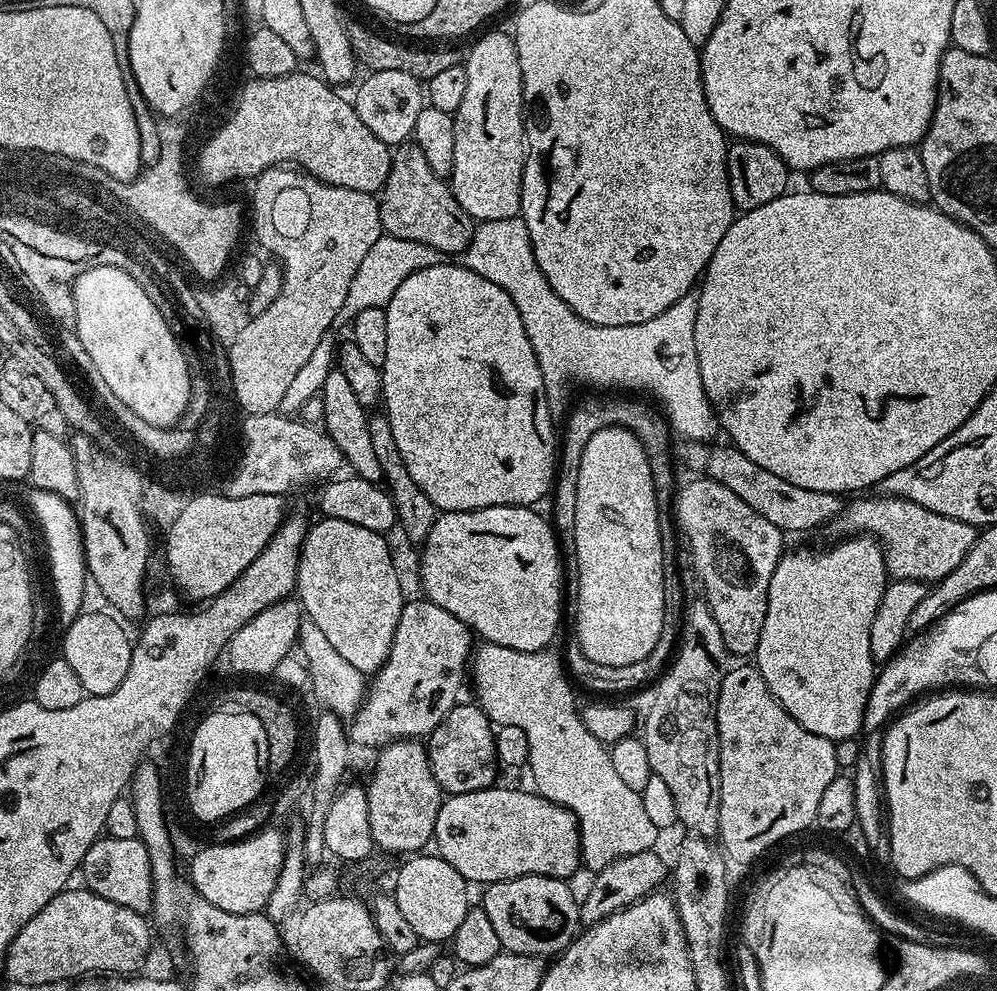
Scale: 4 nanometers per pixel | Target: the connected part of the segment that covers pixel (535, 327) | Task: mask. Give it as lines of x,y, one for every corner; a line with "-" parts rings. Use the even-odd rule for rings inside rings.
521,215
477,223
472,241
462,253
462,263
474,270
474,274
482,274
482,278
494,282
494,286
502,286
514,300
522,316
522,326
526,326
526,338
530,338
530,346
534,346
542,370
549,408
559,410
567,402
572,388
627,390
655,401
671,431
675,435
677,432
681,441
715,441
718,417
706,398
694,346
694,318
698,318
695,295
678,298
674,306
645,324
598,326
586,322
586,318
574,314
574,310
554,294
550,282
546,282
546,274
542,274
534,258
530,230
526,230

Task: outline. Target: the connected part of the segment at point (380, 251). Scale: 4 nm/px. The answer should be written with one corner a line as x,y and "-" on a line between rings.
382,234
370,250
366,250
366,258
358,265
354,278
350,281
350,290
346,294
344,312
355,314
367,308
387,308
390,298
394,298
394,290
402,286
410,274
418,270
426,270
430,266
441,263
441,253
435,252
430,246
422,246
422,242
406,242
406,238
394,238

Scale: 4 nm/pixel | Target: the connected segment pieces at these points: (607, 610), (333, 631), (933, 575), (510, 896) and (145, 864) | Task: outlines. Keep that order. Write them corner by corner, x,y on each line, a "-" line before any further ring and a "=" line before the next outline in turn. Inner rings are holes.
600,432
592,444
588,444
588,452
583,452
580,463
580,516
576,516
576,544
580,544
580,640
584,648
588,648
588,656
596,656
596,660
604,660
604,664
628,664
628,660
640,660
644,652
650,651
656,644
656,632
660,632
660,540
656,540
656,508
652,508
652,484
648,484
648,464
644,464
644,452
640,452
640,444
628,436
628,432
=
320,518
317,521
317,524
313,523
309,527
308,533
304,535
304,545
300,551
300,565
296,575
298,603
306,613
307,619
312,620
314,626
318,626
318,630
322,630
322,634
326,634
330,646
334,646
334,650
338,650
338,654
342,654
342,658
346,658
346,662
350,662
350,666
354,666
354,670
365,674
375,674
390,654
390,642
394,642
394,630
398,630
398,618
402,614
406,603
402,591
399,589
398,574
391,562
392,552
388,548
385,537
374,530
366,530
366,526
354,526
354,522
342,522
341,520
329,520
327,518
=
864,494
849,500
852,501
849,504
847,501
832,520
831,530
841,532
839,535
844,538
867,534
879,540
892,580
935,582
946,578
970,554
978,535
977,525
946,518
946,514
934,514
934,510
926,510
926,506
918,506
918,502
901,496
=
519,876
509,880
500,880
497,884
487,885
483,889
482,907
486,918
490,918
490,923
498,934
498,942
503,951
517,952
523,956
548,958
553,954
563,952
576,939
582,928
580,905
578,896
575,896
564,884
567,883
555,876
=
101,835
86,850
82,865
83,883
88,891
102,898
110,898
110,902
118,902
118,906
129,907
130,910
147,913
152,907
152,875
150,874
150,856
146,854
146,846
139,836
134,838
114,838

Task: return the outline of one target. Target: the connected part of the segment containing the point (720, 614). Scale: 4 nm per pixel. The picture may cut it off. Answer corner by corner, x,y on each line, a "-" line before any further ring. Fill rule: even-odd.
692,478
688,485
677,491
674,501
674,515
679,535
688,543
688,552
692,555
692,568
704,587
702,598
710,606
714,614
714,622
718,622
718,630
722,630
722,642
729,653
736,658
748,658
753,655
758,646
758,638
762,634
762,622
766,622
766,606
770,578
774,578
774,570
780,557
786,551
785,533
770,522
770,518
762,518
758,510
750,510
734,490
726,490
716,480
707,478

